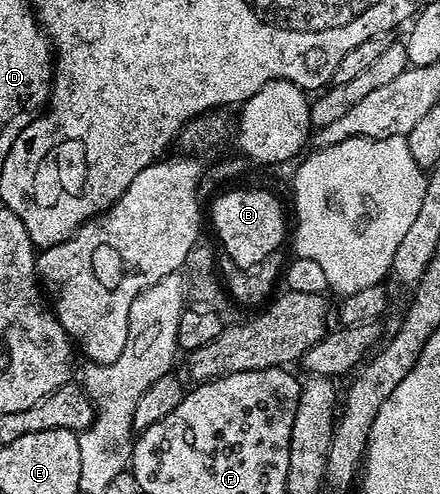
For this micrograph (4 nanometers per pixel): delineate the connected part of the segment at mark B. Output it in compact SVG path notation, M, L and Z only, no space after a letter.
M238 187L235 191L226 191L211 207L208 207L208 219L214 222L214 231L218 234L218 239L222 242L222 247L226 250L226 259L238 267L251 267L264 257L268 257L272 252L279 250L283 245L282 238L287 238L288 223L286 227L286 215L282 212L282 203L270 191L265 191L262 187Z

